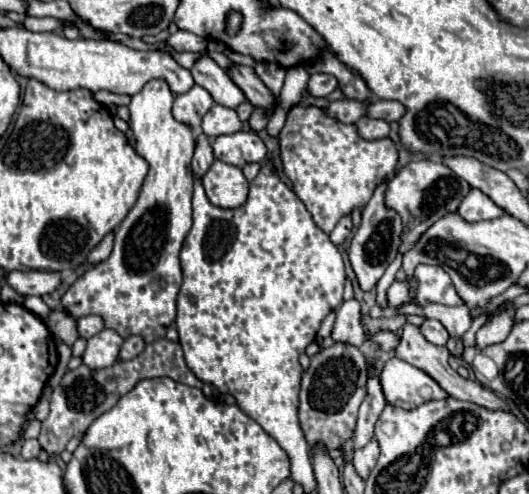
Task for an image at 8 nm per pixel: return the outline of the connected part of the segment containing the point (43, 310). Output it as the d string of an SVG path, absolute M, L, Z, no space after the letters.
M26 297L24 307L26 307L26 309L30 309L32 313L36 313L36 315L38 315L38 317L42 317L42 319L46 319L46 317L48 317L48 313L50 313L48 305L46 305L40 297Z

